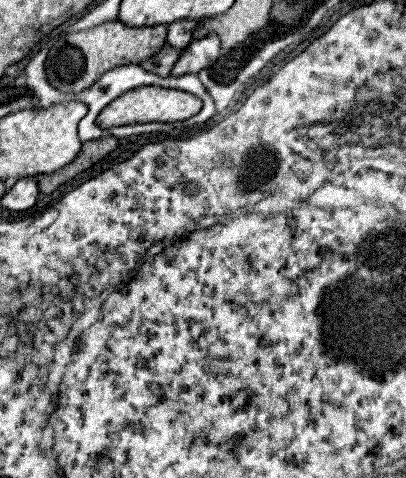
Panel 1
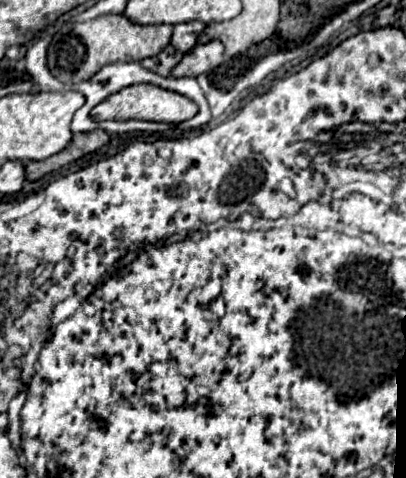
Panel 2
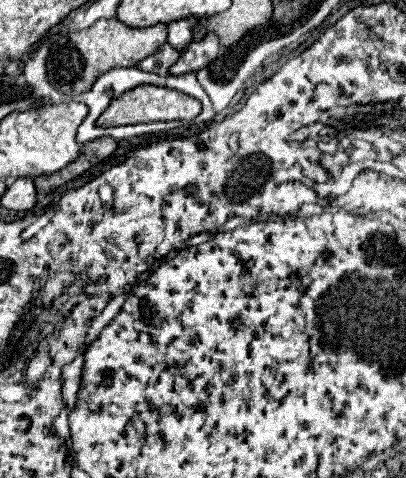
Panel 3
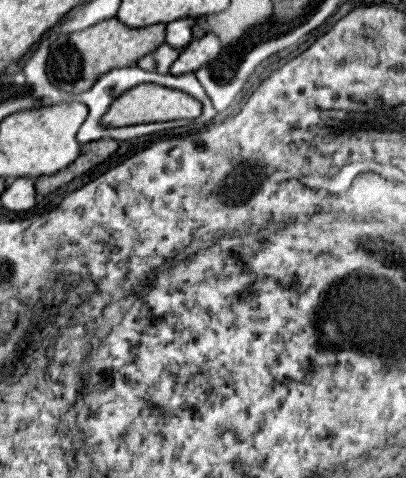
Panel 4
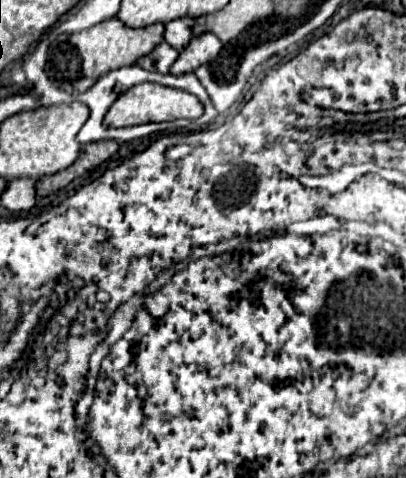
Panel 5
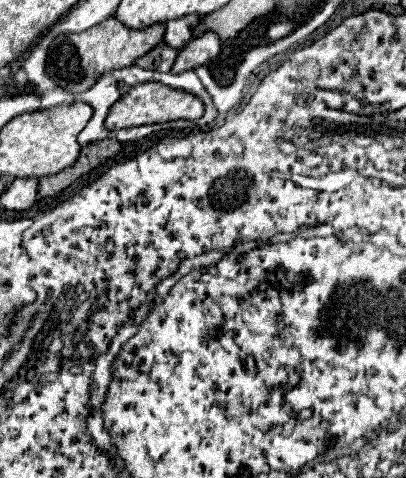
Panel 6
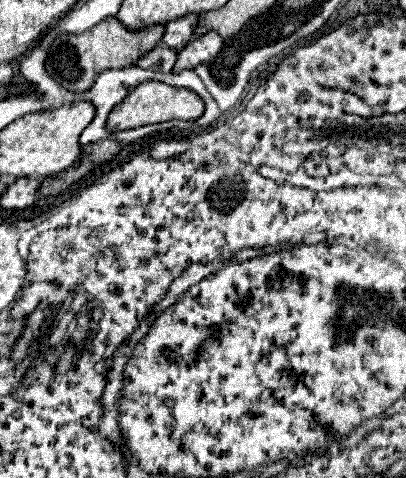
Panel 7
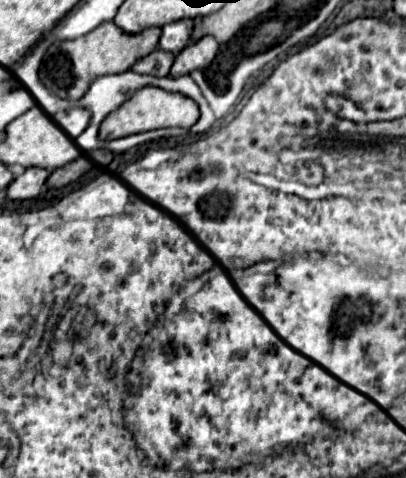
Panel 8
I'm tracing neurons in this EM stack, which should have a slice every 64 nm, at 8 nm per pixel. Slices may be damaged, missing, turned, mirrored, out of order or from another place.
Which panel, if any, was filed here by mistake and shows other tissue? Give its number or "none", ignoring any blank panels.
none

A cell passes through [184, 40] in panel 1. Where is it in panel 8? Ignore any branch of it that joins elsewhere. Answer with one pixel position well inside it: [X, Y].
[174, 38]

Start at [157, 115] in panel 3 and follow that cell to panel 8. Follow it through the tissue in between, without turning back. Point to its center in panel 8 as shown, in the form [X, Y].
[151, 108]

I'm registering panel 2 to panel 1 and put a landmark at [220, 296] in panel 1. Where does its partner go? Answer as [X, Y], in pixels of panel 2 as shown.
[194, 301]

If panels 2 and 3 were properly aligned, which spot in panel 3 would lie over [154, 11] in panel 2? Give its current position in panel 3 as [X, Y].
[147, 12]

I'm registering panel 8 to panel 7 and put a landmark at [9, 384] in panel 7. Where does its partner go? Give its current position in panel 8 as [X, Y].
[14, 379]

